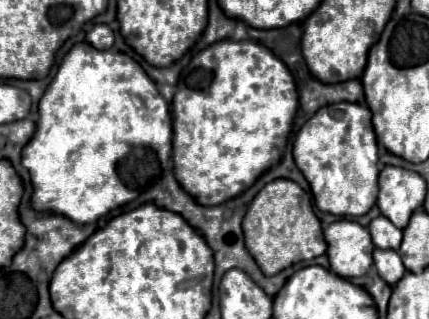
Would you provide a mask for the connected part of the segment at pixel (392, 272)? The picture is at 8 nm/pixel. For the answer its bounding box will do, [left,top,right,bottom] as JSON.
[373,248,405,286]

